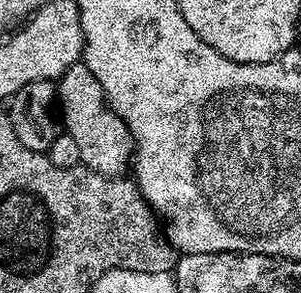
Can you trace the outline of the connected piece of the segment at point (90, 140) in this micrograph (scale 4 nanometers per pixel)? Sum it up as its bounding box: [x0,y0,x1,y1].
[58,63,134,177]

